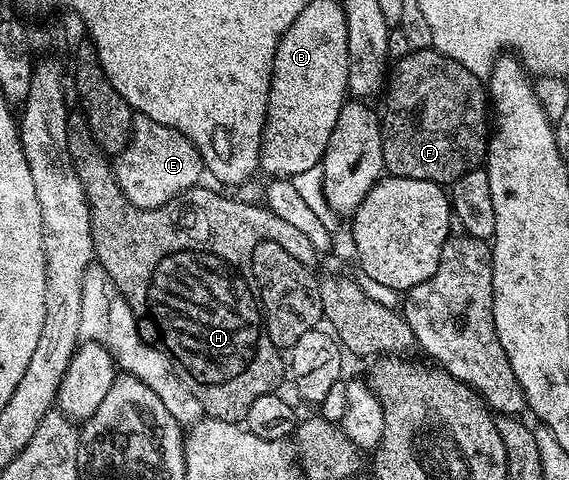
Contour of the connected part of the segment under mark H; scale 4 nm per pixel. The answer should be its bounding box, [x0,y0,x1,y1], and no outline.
[67,112,319,423]

